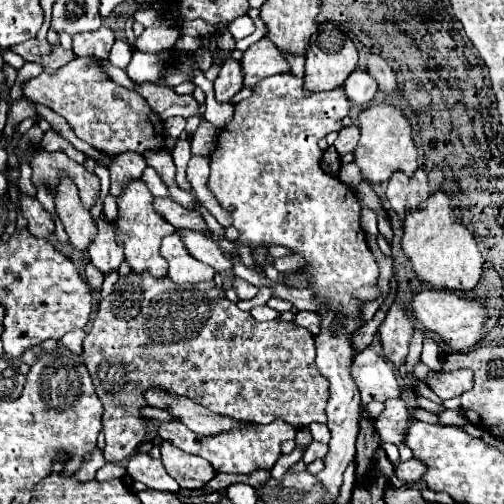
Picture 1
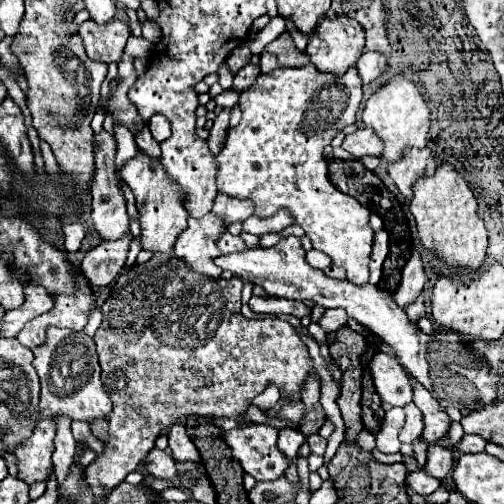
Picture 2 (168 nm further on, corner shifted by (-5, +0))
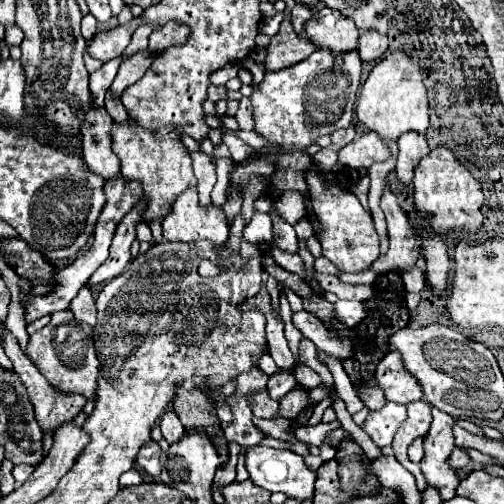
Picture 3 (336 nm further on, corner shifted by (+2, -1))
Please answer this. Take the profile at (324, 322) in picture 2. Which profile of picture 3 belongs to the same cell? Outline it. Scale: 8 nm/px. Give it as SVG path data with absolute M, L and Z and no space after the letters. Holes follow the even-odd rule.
M336 301L334 303L334 317L340 323L344 323L346 327L354 327L366 317L366 307L360 301Z

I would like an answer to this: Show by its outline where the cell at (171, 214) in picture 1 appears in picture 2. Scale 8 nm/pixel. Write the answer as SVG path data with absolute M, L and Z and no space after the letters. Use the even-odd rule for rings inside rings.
M225 232L221 238L219 238L219 250L223 254L233 254L233 252L243 252L247 250L249 246L241 240L241 236L233 236L229 232Z

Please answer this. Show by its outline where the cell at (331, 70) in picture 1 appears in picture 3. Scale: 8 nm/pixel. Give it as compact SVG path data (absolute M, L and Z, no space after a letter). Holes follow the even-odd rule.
M334 9L318 11L316 19L310 19L304 25L304 29L306 29L306 37L318 49L322 49L322 47L330 49L336 55L356 49L358 37L360 37L356 25Z

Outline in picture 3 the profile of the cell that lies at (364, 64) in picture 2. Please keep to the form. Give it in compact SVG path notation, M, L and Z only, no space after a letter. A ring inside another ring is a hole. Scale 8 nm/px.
M368 31L368 33L362 33L360 35L360 41L358 41L358 55L364 63L376 63L384 51L388 49L388 37L386 35L380 35L376 31Z

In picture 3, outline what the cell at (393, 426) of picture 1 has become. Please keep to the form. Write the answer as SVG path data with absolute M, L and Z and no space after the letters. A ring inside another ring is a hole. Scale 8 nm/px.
M414 401L408 405L408 417L406 421L400 425L398 433L394 435L394 443L392 443L392 449L394 449L394 457L408 469L414 473L416 477L416 485L420 489L420 493L426 489L426 481L424 481L424 475L420 473L420 467L410 463L408 455L406 455L406 449L408 445L418 439L418 437L424 437L428 433L428 427L430 427L430 421L432 421L432 415L430 415L430 405L426 401Z

